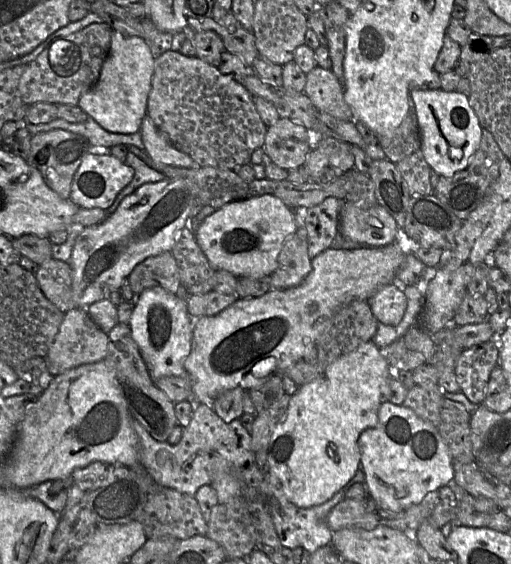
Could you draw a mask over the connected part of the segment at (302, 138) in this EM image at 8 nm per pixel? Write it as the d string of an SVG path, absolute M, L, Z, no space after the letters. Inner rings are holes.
M280 117L274 125L268 127L263 148L270 160L277 166L286 170L295 169L304 164L310 153L307 129L287 117Z

